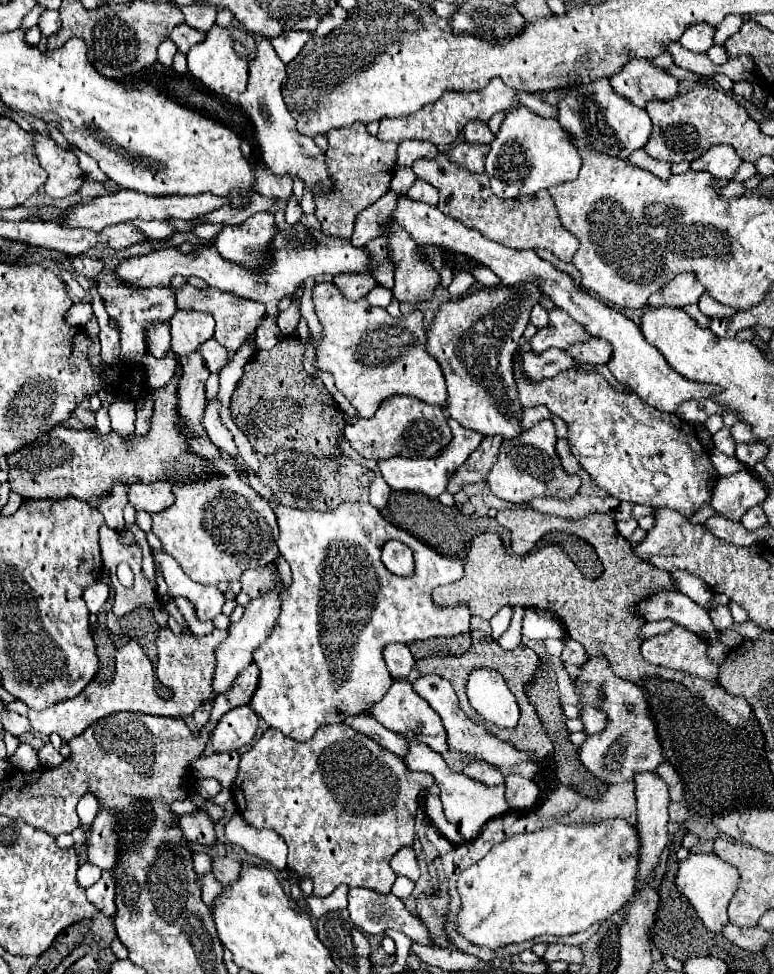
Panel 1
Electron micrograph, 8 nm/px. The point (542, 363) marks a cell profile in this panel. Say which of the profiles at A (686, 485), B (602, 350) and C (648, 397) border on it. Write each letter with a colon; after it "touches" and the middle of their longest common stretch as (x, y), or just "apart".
A: touches (544, 378)
B: touches (570, 357)
C: apart

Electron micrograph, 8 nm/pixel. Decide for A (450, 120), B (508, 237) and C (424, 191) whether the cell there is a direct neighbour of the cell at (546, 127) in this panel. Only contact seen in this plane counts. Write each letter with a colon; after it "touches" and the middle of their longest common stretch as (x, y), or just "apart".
A: touches (514, 108)
B: touches (508, 198)
C: apart

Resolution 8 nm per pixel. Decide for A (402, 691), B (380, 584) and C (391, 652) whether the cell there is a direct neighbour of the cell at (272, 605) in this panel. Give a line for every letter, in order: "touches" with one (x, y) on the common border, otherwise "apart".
A: apart
B: touches (271, 629)
C: apart

